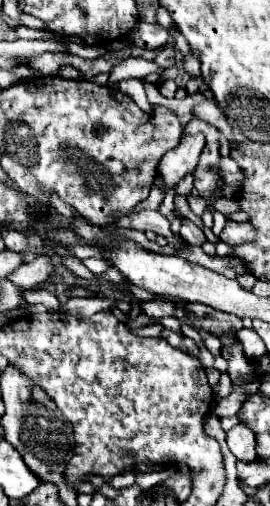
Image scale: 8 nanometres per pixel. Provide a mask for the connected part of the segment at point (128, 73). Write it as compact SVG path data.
M130 57L112 69L109 73L106 85L110 88L115 88L117 81L129 78L143 79L150 73L161 75L163 71L164 69L158 66L154 61Z

